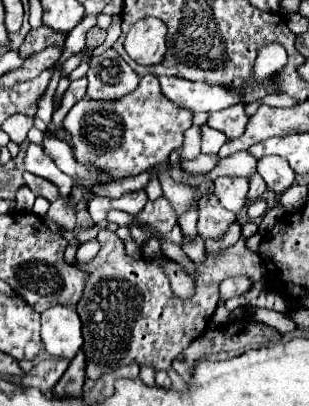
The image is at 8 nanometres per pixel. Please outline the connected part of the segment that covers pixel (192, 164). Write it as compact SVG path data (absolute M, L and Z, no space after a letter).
M199 154L195 160L181 160L181 168L191 174L203 174L203 172L211 172L215 168L217 160L219 160L219 156Z

